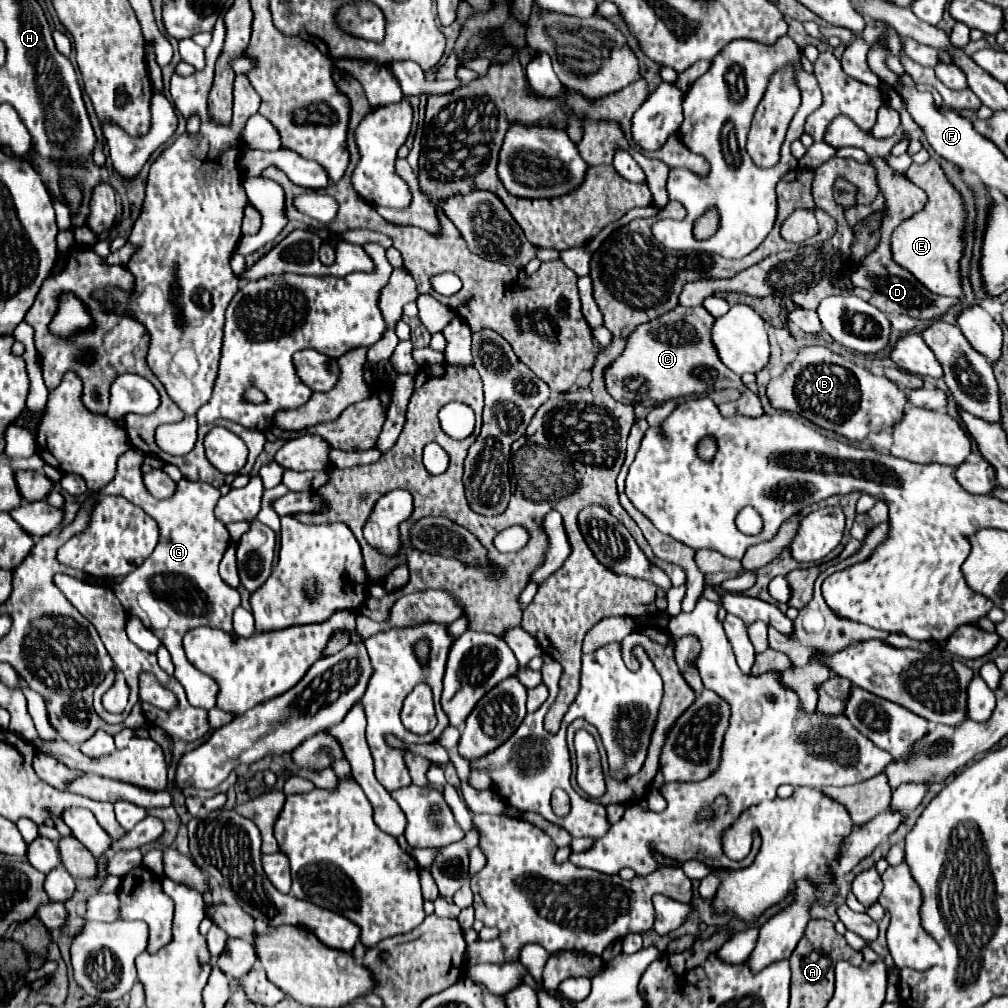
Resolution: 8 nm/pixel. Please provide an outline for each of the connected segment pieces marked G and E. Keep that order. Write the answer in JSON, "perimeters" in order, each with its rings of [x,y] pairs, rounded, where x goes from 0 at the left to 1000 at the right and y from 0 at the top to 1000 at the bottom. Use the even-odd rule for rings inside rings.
{"perimeters":[[[[127,445],[117,455],[117,467],[113,477],[105,481],[99,489],[121,491],[129,499],[143,505],[157,519],[159,537],[151,551],[137,564],[133,564],[133,568],[127,568],[119,576],[119,580],[113,580],[113,588],[119,600],[125,602],[125,608],[137,612],[143,618],[143,622],[147,622],[169,646],[171,658],[175,663],[173,672],[185,684],[187,695],[192,701],[210,703],[216,691],[216,678],[210,672],[196,668],[196,664],[188,660],[181,644],[181,632],[185,630],[185,626],[196,622],[196,610],[202,610],[204,620],[216,622],[232,630],[230,608],[238,598],[238,588],[226,582],[216,570],[216,559],[224,543],[228,541],[224,523],[212,515],[212,503],[218,493],[218,487],[200,477],[192,479],[187,475],[179,475],[169,495],[153,495],[141,479],[141,451],[143,449],[137,449],[137,445]],[[196,602],[202,602],[202,606],[196,608]]],[[[923,158],[915,164],[905,162],[901,170],[897,172],[901,180],[911,184],[913,188],[919,189],[921,199],[915,209],[907,211],[907,215],[901,215],[891,223],[885,231],[885,255],[891,263],[895,263],[899,269],[903,269],[919,287],[923,287],[929,293],[938,293],[938,295],[952,295],[952,273],[950,273],[950,259],[954,255],[954,219],[956,219],[956,209],[952,201],[952,193],[946,189],[946,186],[938,180],[937,170],[933,164]]]]}

